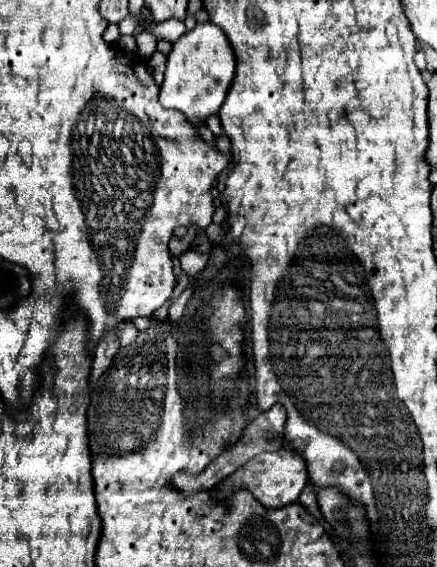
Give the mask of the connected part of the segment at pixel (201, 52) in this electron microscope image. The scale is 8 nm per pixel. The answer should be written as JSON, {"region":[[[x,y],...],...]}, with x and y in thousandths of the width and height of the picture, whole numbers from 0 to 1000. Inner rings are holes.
{"region":[[[451,41],[446,51],[419,58],[400,76],[391,93],[382,97],[382,122],[378,122],[378,143],[368,150],[364,178],[378,189],[410,192],[432,217],[451,224],[474,217],[474,206],[497,203],[515,164],[529,150],[538,129],[538,93],[524,79],[519,62],[506,55],[506,48],[474,41]]]}

